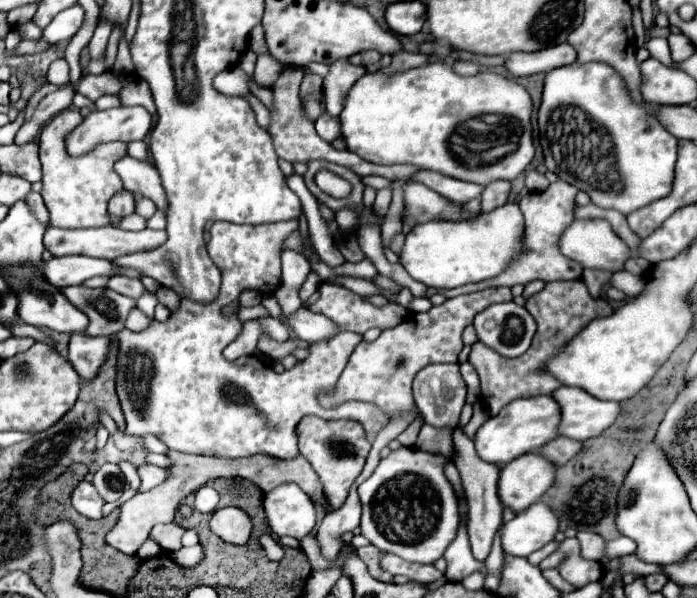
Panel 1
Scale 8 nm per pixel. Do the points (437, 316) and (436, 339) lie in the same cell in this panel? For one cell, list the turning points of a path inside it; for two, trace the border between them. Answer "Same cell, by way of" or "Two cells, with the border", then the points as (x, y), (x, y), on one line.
Same cell, by way of (439, 328)

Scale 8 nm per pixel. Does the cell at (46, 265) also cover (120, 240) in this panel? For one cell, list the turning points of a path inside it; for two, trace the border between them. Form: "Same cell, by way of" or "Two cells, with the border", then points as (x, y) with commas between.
Two cells, with the border (53, 257), (61, 257), (68, 255), (85, 255), (92, 256), (93, 258), (104, 258), (113, 261)

